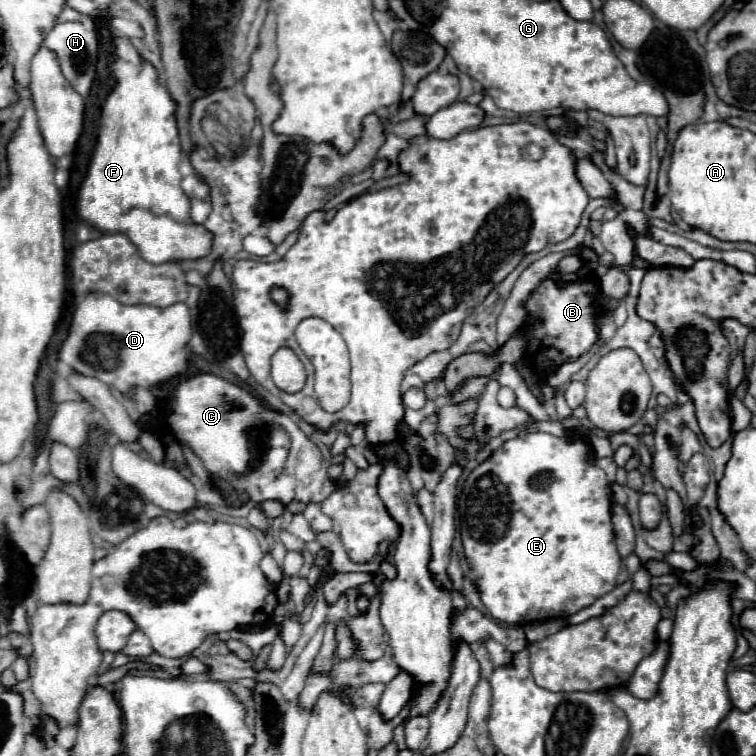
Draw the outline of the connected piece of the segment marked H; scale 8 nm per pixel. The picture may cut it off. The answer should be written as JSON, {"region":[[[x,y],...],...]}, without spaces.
{"region":[[[64,22],[64,24],[56,24],[46,40],[44,46],[48,50],[52,50],[60,62],[60,70],[64,74],[64,78],[72,84],[72,88],[80,94],[80,96],[88,96],[92,82],[94,82],[94,74],[96,74],[96,60],[98,60],[98,38],[96,38],[96,28],[92,22]]]}

